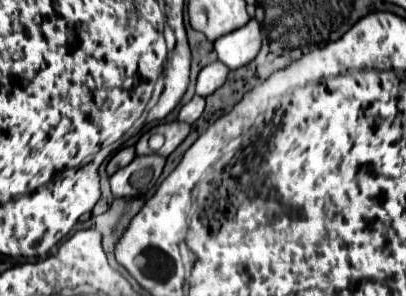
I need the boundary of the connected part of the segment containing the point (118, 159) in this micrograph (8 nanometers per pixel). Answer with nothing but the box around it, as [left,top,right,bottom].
[106,146,136,174]

